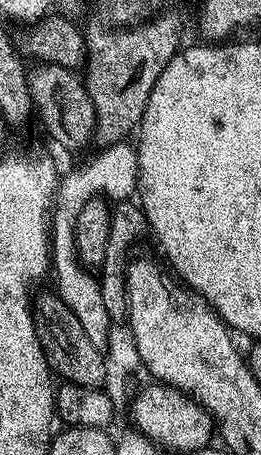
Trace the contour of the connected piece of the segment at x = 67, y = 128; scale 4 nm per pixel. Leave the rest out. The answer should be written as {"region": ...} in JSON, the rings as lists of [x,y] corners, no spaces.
{"region":[[[40,63],[31,68],[27,82],[31,92],[31,103],[34,115],[39,116],[48,134],[63,148],[75,152],[83,148],[87,143],[92,143],[95,135],[95,107],[93,100],[87,93],[87,85],[82,79],[79,80],[74,71],[62,68],[56,64]]]}

